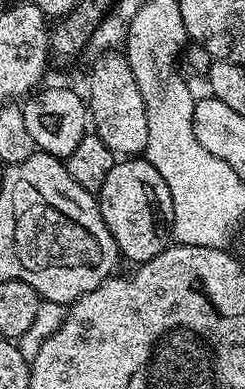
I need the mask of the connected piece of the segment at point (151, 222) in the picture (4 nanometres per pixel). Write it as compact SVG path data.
M119 158L105 178L103 187L96 192L96 198L104 225L108 225L108 233L112 233L123 260L131 259L131 264L141 265L162 252L164 240L158 227L173 228L172 193L168 193L164 177L156 173L146 158Z

